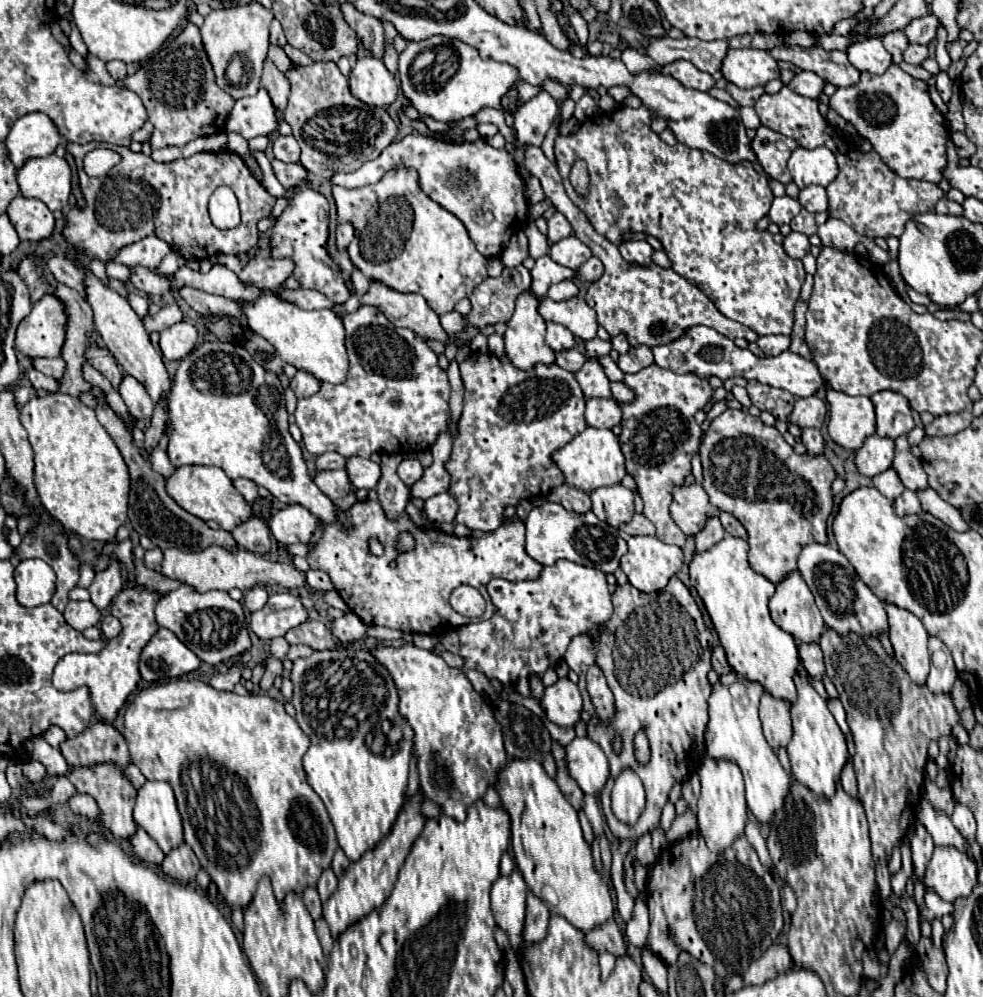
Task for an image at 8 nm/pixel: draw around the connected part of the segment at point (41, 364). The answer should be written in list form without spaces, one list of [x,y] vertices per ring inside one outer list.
[[[55,357],[55,359],[33,359],[33,367],[41,373],[45,373],[47,377],[53,377],[53,379],[61,379],[63,373],[65,373],[65,361],[61,357]]]

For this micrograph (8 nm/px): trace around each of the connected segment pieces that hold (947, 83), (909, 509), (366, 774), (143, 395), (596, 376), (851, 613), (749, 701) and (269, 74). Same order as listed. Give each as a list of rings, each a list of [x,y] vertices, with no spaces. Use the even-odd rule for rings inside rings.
[[[939,71],[938,74],[935,75],[936,79],[936,88],[943,99],[943,101],[947,104],[953,94],[953,82],[949,79],[949,76],[944,71]]]
[[[905,489],[903,495],[895,499],[895,511],[897,511],[899,517],[917,515],[921,511],[921,503],[919,503],[919,499],[915,497],[915,493],[911,489]]]
[[[335,649],[335,651],[315,651],[311,657],[303,657],[303,659],[295,659],[293,661],[293,669],[291,669],[291,681],[293,681],[293,707],[297,711],[295,721],[299,723],[299,727],[303,729],[303,733],[309,737],[311,745],[303,757],[303,767],[307,773],[307,781],[309,785],[315,789],[315,793],[323,799],[327,813],[335,825],[337,831],[337,839],[341,849],[347,853],[347,857],[351,861],[357,861],[367,849],[373,849],[393,827],[403,803],[405,803],[405,787],[407,787],[407,773],[409,773],[409,761],[411,761],[411,749],[413,749],[413,733],[411,727],[407,725],[407,721],[403,721],[403,717],[397,711],[399,705],[399,697],[397,697],[397,689],[395,683],[391,681],[391,675],[387,673],[387,669],[383,669],[383,665],[379,665],[379,661],[375,661],[375,657],[371,657],[371,653],[367,653],[365,649]],[[345,717],[353,717],[357,721],[357,727],[343,727]]]
[[[123,375],[123,381],[119,385],[119,395],[123,397],[125,405],[129,407],[129,411],[137,417],[137,419],[143,419],[143,417],[151,417],[153,413],[153,401],[149,397],[149,393],[145,391],[145,387],[131,375]]]
[[[589,359],[581,371],[575,373],[575,379],[579,381],[583,395],[587,399],[591,397],[611,397],[611,389],[609,389],[609,379],[603,373],[601,365],[597,363],[597,359]]]
[[[811,543],[799,555],[799,571],[815,595],[815,603],[825,619],[825,625],[837,633],[859,633],[859,635],[879,635],[887,633],[887,613],[885,603],[873,595],[873,591],[859,579],[853,565],[837,547]]]
[[[737,673],[721,675],[707,699],[709,723],[705,729],[705,749],[707,749],[707,755],[713,759],[727,759],[739,765],[745,777],[747,807],[761,823],[769,823],[771,817],[775,815],[775,809],[783,805],[783,797],[787,795],[787,789],[789,789],[789,775],[781,767],[777,755],[765,741],[759,713],[757,713],[761,695],[763,695],[763,689],[759,683],[749,683]],[[733,685],[743,687],[743,693],[731,693]]]
[[[269,59],[265,61],[261,84],[268,92],[269,97],[271,97],[273,105],[275,105],[279,111],[283,111],[285,105],[287,105],[287,99],[289,99],[291,85],[289,85],[289,79],[287,79]]]

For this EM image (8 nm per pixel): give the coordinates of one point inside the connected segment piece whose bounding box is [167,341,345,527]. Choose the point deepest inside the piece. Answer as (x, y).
(225, 410)

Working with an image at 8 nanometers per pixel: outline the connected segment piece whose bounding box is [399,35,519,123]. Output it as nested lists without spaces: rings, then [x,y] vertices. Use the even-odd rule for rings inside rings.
[[[431,37],[431,39],[425,39],[425,41],[409,41],[405,51],[399,55],[399,79],[401,79],[401,89],[403,89],[403,95],[411,101],[411,105],[419,111],[419,115],[427,115],[435,121],[457,121],[457,119],[463,119],[463,117],[469,117],[469,115],[475,115],[481,107],[495,107],[495,109],[501,109],[501,97],[519,81],[519,73],[515,67],[507,65],[507,63],[497,63],[497,61],[483,61],[479,57],[479,51],[477,49],[471,49],[469,45],[463,45],[461,41],[451,41],[451,39],[445,39],[445,37]],[[439,45],[447,45],[451,49],[455,49],[455,53],[459,53],[459,67],[457,71],[451,75],[451,79],[441,87],[441,89],[435,89],[435,91],[419,91],[413,81],[411,81],[411,75],[409,75],[409,67],[413,63],[413,59],[423,53],[425,49],[433,49],[433,47],[439,47]]]

